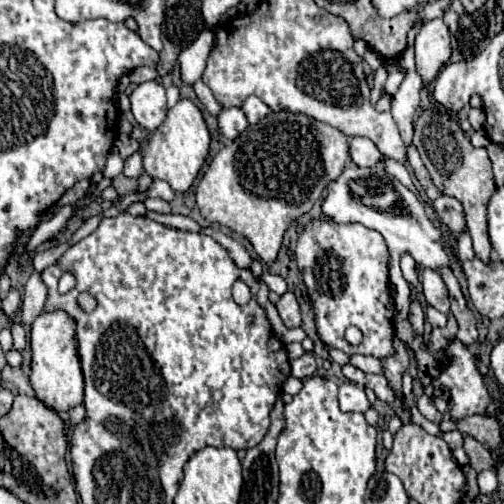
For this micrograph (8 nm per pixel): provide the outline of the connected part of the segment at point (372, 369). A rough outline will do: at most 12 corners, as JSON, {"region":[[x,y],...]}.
{"region":[[352,354],[350,364],[368,374],[382,374],[374,356]]}

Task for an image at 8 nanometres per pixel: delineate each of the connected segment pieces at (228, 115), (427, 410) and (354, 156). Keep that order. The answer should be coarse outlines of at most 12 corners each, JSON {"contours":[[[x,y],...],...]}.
{"contours":[[[236,106],[222,108],[218,130],[228,140],[244,132],[248,120]],[[426,396],[418,398],[418,410],[434,424],[440,424],[442,414]],[[370,138],[350,140],[350,160],[356,166],[372,168],[380,150]]]}

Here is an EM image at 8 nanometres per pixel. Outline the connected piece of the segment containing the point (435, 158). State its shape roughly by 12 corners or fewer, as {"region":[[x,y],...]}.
{"region":[[442,108],[414,122],[434,182],[462,202],[474,254],[490,260],[486,206],[496,192],[486,148]]}

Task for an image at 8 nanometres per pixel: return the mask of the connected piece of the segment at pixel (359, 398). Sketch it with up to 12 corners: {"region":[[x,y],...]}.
{"region":[[352,382],[340,384],[340,410],[366,412],[366,392]]}

